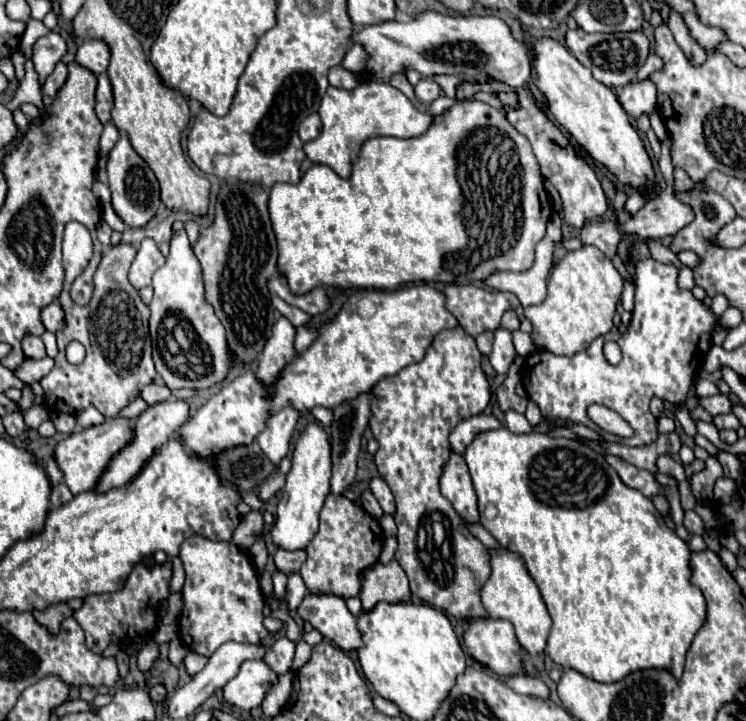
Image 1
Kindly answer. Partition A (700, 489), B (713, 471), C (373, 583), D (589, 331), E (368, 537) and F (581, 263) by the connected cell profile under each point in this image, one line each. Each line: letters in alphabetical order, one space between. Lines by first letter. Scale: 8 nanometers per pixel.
A B
C
D F
E

